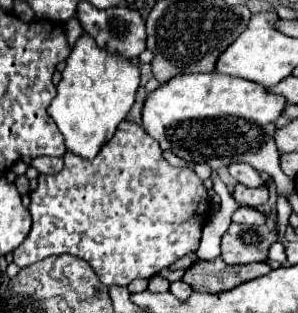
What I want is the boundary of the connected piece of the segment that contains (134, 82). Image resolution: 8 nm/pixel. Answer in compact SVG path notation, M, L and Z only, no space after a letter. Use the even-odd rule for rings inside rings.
M83 33L77 39L61 75L57 95L53 105L49 105L49 115L53 115L53 121L63 133L65 147L85 159L93 159L133 107L135 91L139 87L139 67L129 59L101 51L101 47Z

